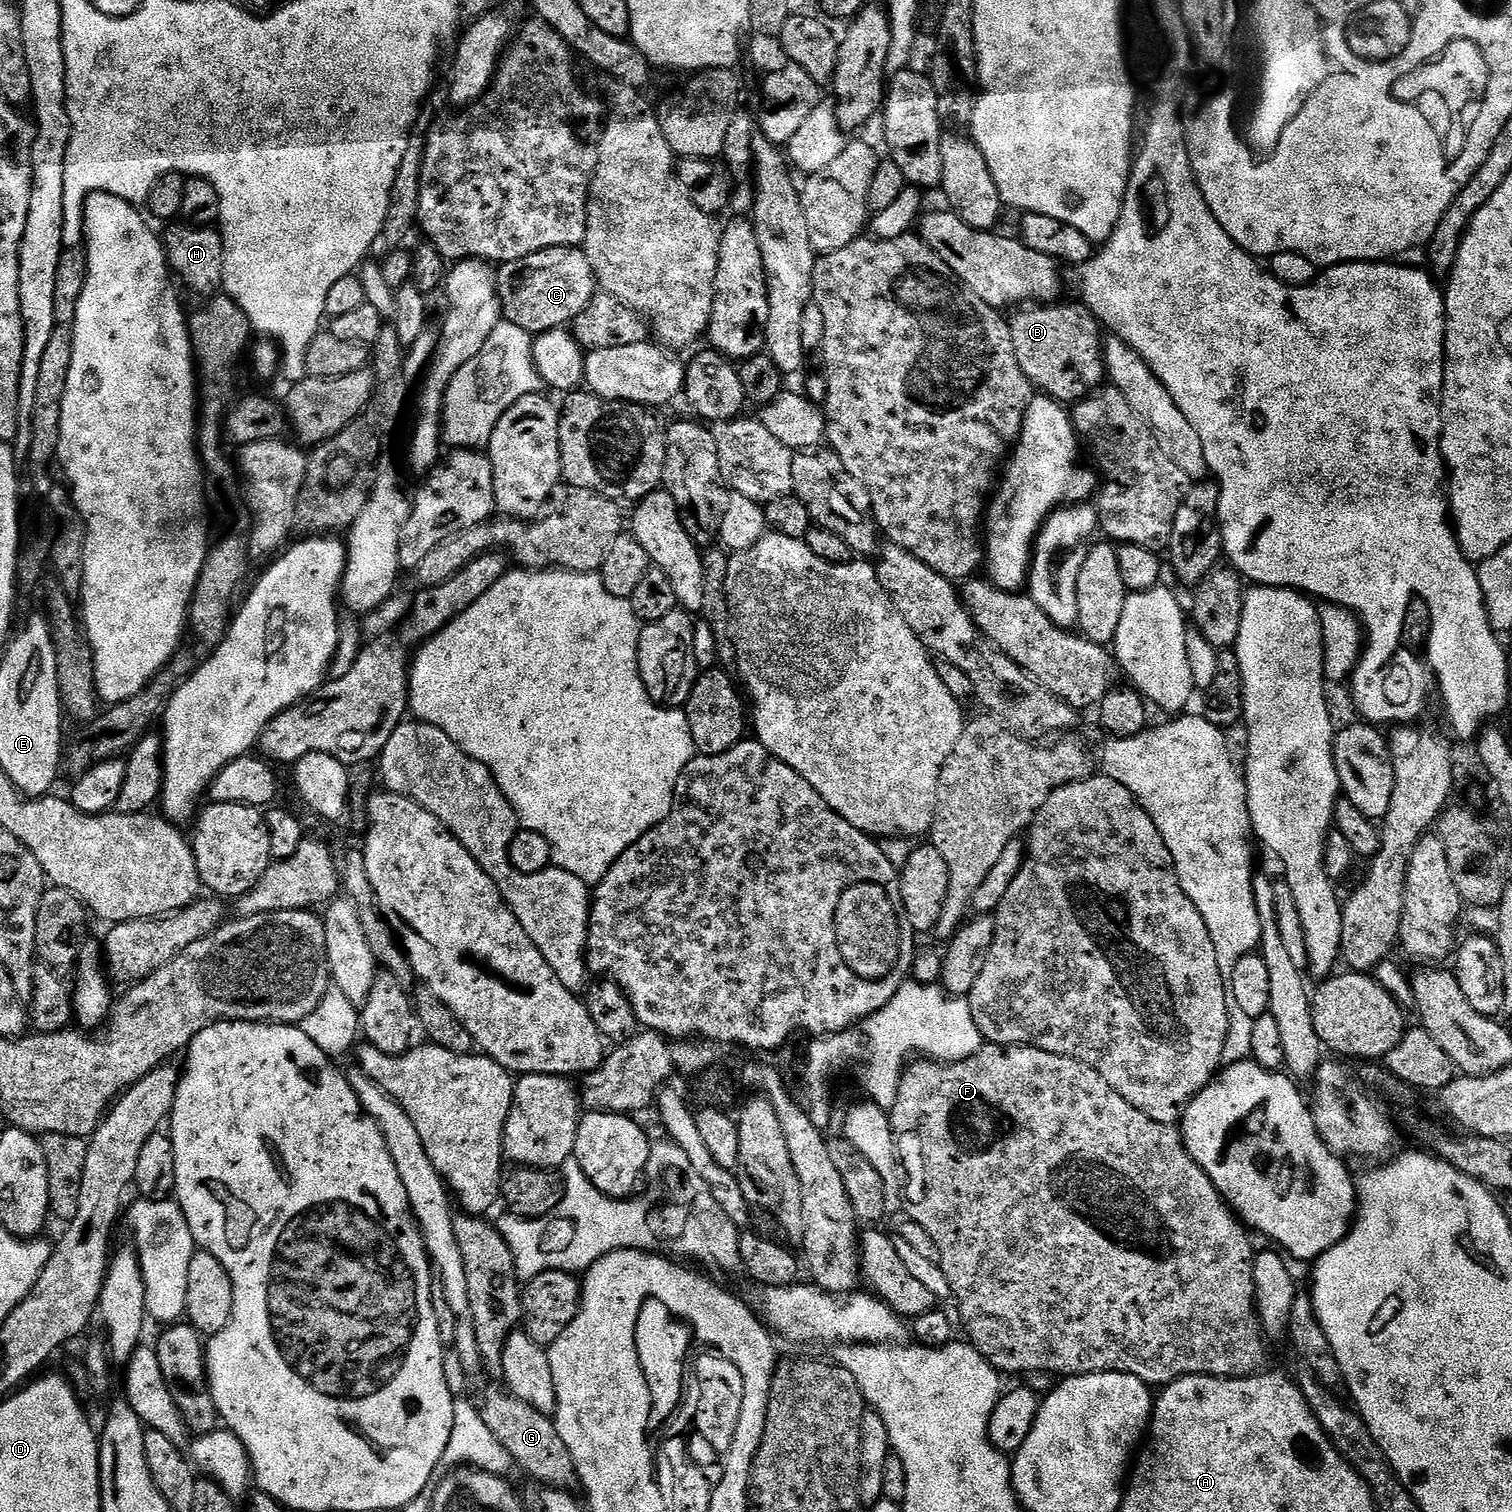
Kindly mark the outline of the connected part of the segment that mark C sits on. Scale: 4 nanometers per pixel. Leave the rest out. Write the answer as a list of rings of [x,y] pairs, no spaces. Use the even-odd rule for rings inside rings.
[[[577,246],[547,248],[538,254],[499,265],[496,289],[503,319],[514,326],[522,326],[522,330],[539,334],[571,325],[572,320],[590,306],[598,285],[590,258],[586,258],[583,247]]]

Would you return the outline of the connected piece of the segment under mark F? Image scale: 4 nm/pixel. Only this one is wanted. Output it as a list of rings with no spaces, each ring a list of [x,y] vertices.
[[[985,1043],[983,1048],[972,1053],[970,1058],[959,1060],[956,1064],[941,1064],[927,1058],[916,1058],[905,1067],[904,1076],[900,1079],[898,1086],[898,1098],[894,1102],[890,1113],[893,1138],[896,1140],[896,1155],[899,1157],[902,1169],[902,1208],[907,1219],[918,1222],[930,1238],[934,1238],[934,1246],[938,1246],[940,1255],[939,1266],[942,1274],[946,1274],[946,1282],[950,1282],[952,1291],[951,1299],[956,1300],[956,1308],[960,1311],[960,1320],[964,1323],[964,1332],[967,1343],[979,1350],[982,1358],[990,1362],[997,1372],[1028,1372],[1027,1374],[1051,1374],[1056,1378],[1067,1378],[1070,1376],[1084,1376],[1088,1372],[1125,1372],[1142,1378],[1150,1386],[1163,1386],[1172,1384],[1184,1376],[1219,1376],[1226,1380],[1241,1380],[1243,1376],[1257,1375],[1265,1367],[1268,1360],[1268,1348],[1263,1328],[1260,1327],[1260,1315],[1256,1312],[1256,1291],[1254,1290],[1254,1270],[1252,1261],[1254,1259],[1254,1247],[1249,1229],[1238,1219],[1235,1212],[1220,1197],[1220,1192],[1210,1182],[1206,1170],[1194,1162],[1194,1158],[1186,1150],[1184,1137],[1181,1129],[1174,1124],[1163,1124],[1154,1122],[1154,1118],[1146,1118],[1142,1110],[1134,1110],[1098,1070],[1086,1066],[1069,1056],[1062,1054],[1050,1054],[1046,1050],[1037,1048],[1026,1048],[1023,1044],[990,1044]]]

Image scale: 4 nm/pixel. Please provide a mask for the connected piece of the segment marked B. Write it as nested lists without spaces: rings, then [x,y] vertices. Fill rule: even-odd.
[[[1083,302],[1064,303],[1021,307],[1013,311],[1016,313],[1010,316],[1010,323],[1018,366],[1022,366],[1022,374],[1026,374],[1033,389],[1065,406],[1072,406],[1105,383],[1104,340],[1100,336],[1100,321]]]

